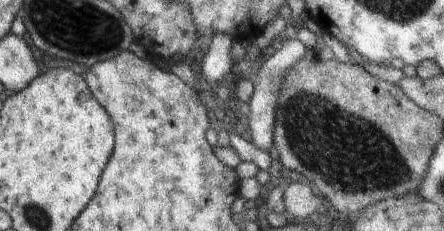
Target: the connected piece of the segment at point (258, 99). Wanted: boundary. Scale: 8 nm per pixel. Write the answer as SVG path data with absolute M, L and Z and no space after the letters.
M286 39L282 43L282 47L268 59L265 59L261 69L258 71L255 82L253 83L254 94L250 98L250 116L245 118L248 120L249 130L247 139L250 140L256 148L269 151L273 146L272 128L274 128L274 108L276 108L276 98L280 94L280 80L284 78L284 74L288 70L292 70L302 58L304 58L307 47L298 39Z

